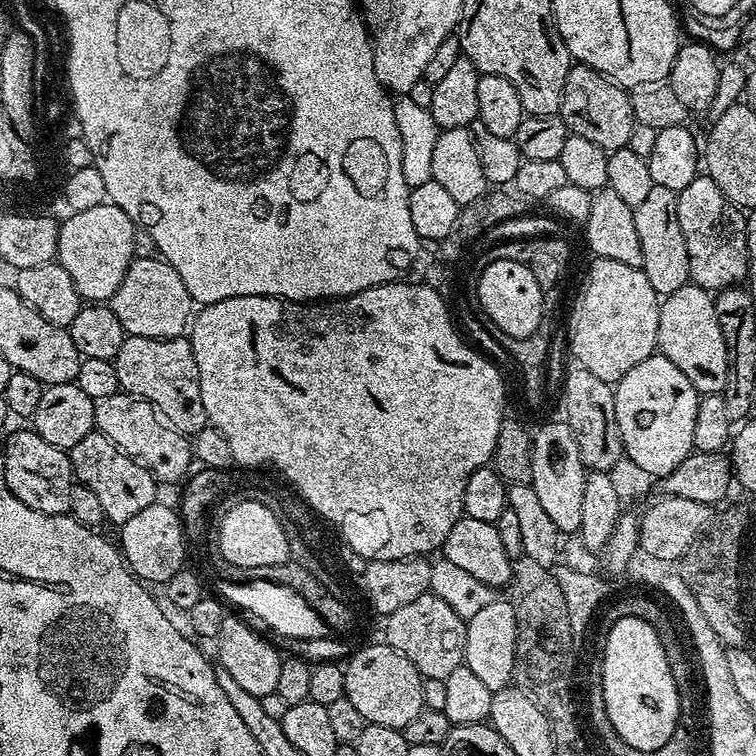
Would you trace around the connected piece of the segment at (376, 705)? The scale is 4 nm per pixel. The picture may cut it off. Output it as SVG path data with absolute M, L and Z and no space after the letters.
M377 642L369 648L360 648L344 664L346 690L344 695L354 707L362 713L362 718L369 724L390 726L403 730L406 722L424 709L422 686L424 680L410 661L389 644Z

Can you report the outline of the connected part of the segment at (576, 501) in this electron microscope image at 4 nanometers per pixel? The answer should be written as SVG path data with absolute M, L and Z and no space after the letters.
M565 422L544 424L535 429L532 438L532 482L534 494L542 502L546 514L561 534L579 533L582 522L582 486L586 469L578 454L578 445Z

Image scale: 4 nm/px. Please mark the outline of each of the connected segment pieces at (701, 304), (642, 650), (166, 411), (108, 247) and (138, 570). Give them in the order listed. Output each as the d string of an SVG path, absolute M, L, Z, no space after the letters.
M689 282L682 290L663 297L658 318L656 346L659 355L670 358L686 378L695 386L697 393L723 393L728 373L726 342L722 338L722 326L714 310L714 296L707 288Z
M623 616L620 620L611 621L612 629L608 632L608 637L604 640L604 654L602 654L603 672L601 681L604 683L604 705L606 706L606 714L610 718L610 722L614 726L614 730L618 730L618 734L624 739L628 739L630 746L639 747L657 747L660 743L666 743L670 737L676 733L676 729L680 723L680 717L676 714L676 710L680 707L680 698L678 690L675 686L675 678L671 674L670 666L668 665L668 655L662 646L662 642L658 638L658 634L654 630L654 626L650 626L646 622L642 622L642 618L626 618Z
M125 335L122 350L118 350L114 363L121 389L153 404L177 432L191 438L206 427L208 415L206 406L202 406L198 362L194 362L191 339L155 340Z
M111 202L93 206L91 210L71 213L60 224L56 251L58 263L64 267L66 274L70 274L70 278L74 278L74 286L78 286L78 294L85 301L111 301L114 290L118 290L133 261L135 230L134 221L128 217L127 212Z
M163 502L146 506L146 510L141 510L139 514L134 514L134 518L119 525L118 532L118 547L124 557L124 563L137 580L149 585L164 586L174 574L185 567L184 525L181 524L179 511L175 507L167 508Z

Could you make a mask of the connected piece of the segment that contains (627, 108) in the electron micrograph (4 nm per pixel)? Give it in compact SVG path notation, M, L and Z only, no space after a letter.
M579 62L573 63L570 74L566 74L566 90L562 90L559 115L562 122L566 122L571 135L586 138L605 150L627 148L630 134L637 124L628 92L615 84L610 77Z

